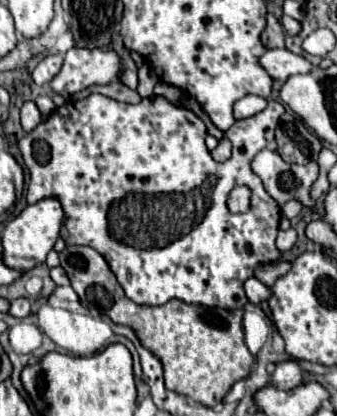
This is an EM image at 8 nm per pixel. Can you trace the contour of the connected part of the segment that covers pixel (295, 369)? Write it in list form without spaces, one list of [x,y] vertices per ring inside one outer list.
[[[281,361],[281,363],[277,363],[277,369],[271,375],[271,383],[277,389],[283,389],[283,391],[295,389],[297,385],[301,385],[301,367],[297,365],[297,361]]]

